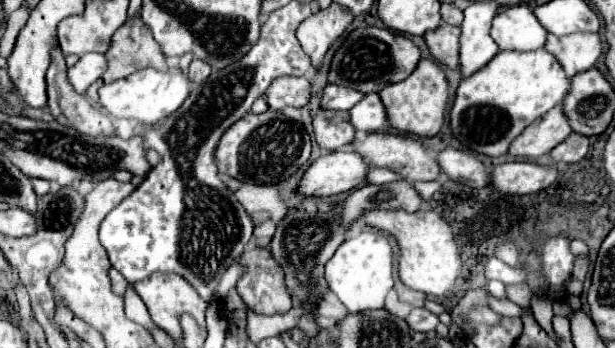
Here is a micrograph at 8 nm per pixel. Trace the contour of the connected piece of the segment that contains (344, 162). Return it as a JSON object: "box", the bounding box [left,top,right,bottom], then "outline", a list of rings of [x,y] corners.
{"box":[300,152,372,196],"outline":[[[330,152],[320,156],[304,174],[300,192],[306,196],[334,196],[364,186],[372,166],[358,152]]]}

